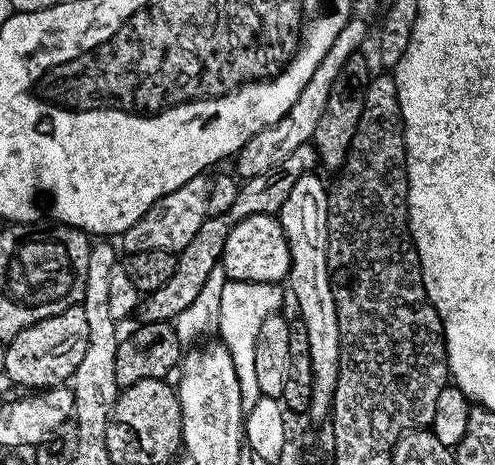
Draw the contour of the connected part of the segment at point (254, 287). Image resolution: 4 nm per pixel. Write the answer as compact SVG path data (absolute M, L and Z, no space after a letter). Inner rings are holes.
M237 282L227 285L221 291L217 338L229 352L229 356L233 356L233 368L237 372L237 384L241 384L244 403L256 402L261 397L257 388L253 348L257 348L257 335L261 332L261 324L265 324L271 314L280 313L279 305L283 302L283 294L285 298L284 287L273 282Z

